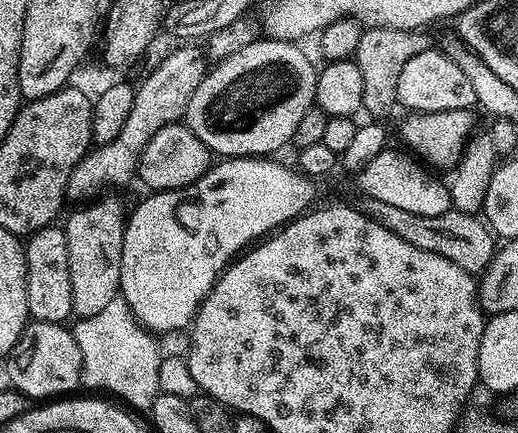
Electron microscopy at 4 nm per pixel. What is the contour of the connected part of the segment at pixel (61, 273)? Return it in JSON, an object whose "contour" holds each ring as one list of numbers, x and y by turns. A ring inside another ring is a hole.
{"contour":[[52,223,26,238,23,254,27,264,27,311,31,321,54,325,72,316,73,283,69,283,69,243,67,230]]}

